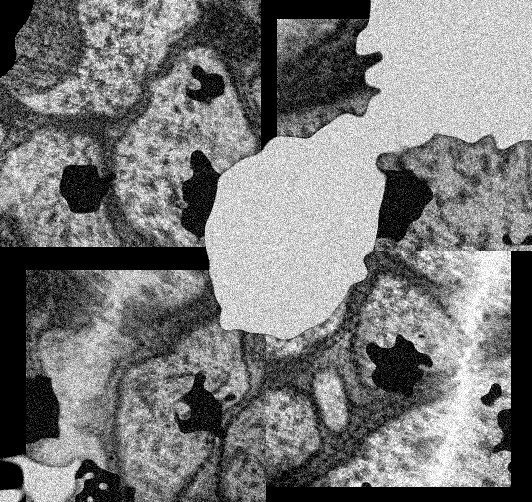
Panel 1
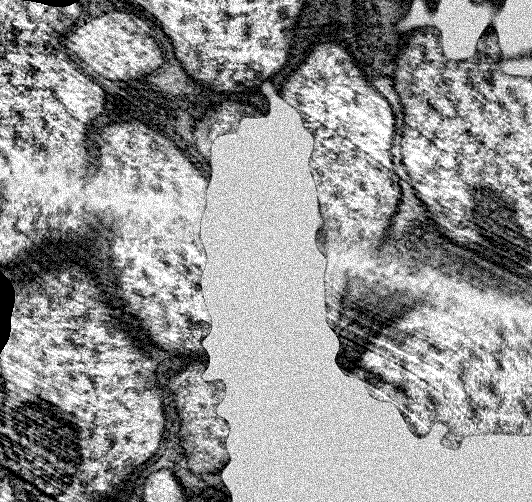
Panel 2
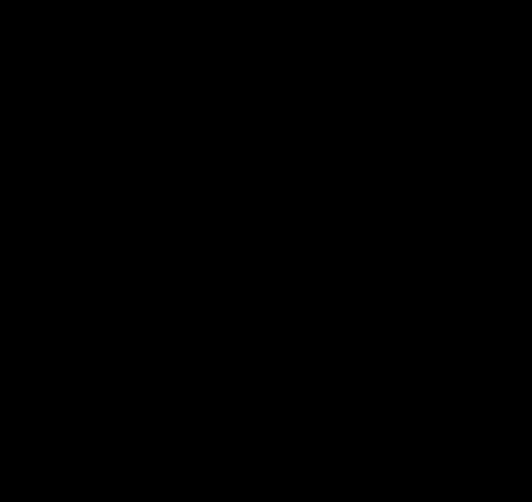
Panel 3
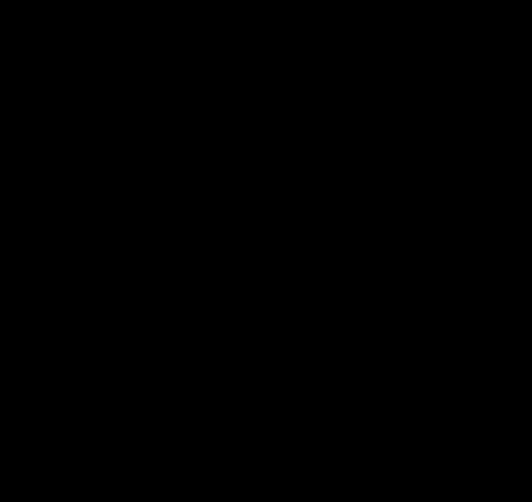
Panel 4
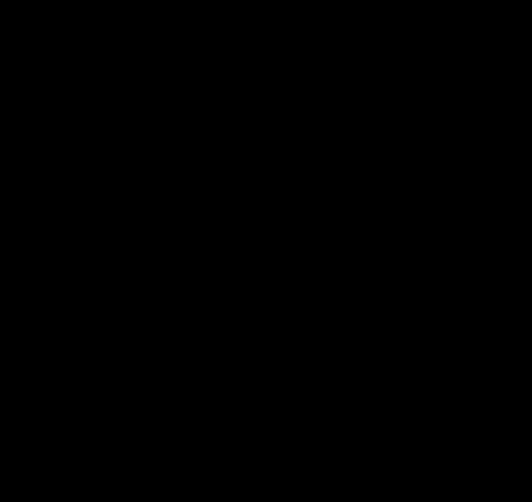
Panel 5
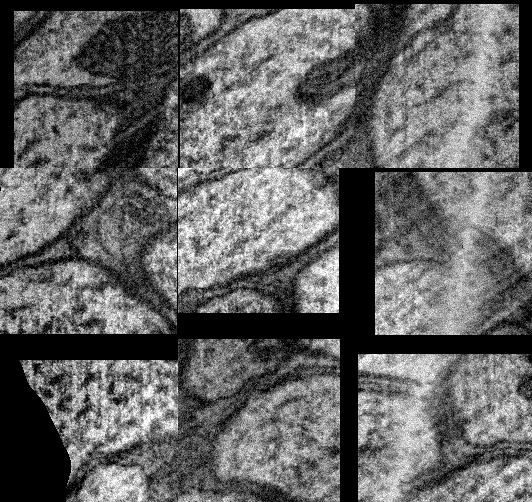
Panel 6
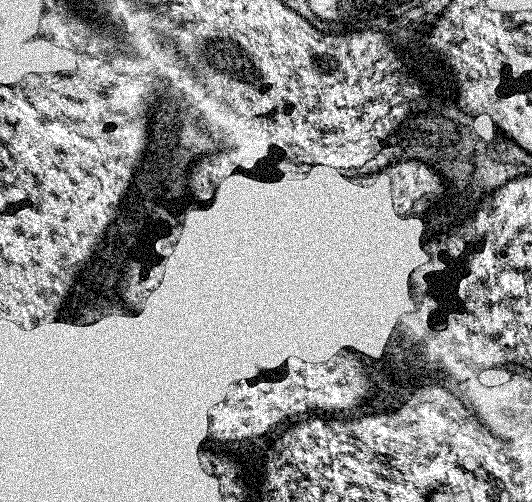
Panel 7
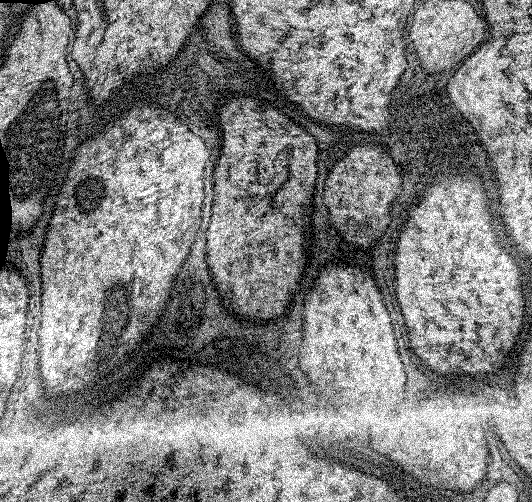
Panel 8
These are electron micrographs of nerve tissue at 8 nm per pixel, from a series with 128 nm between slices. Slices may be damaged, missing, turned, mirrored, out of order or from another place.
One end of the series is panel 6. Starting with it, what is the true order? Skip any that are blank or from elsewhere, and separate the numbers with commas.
6, 8, 7, 1, 2

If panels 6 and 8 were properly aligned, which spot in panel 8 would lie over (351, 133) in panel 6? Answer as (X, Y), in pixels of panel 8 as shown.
(162, 346)

